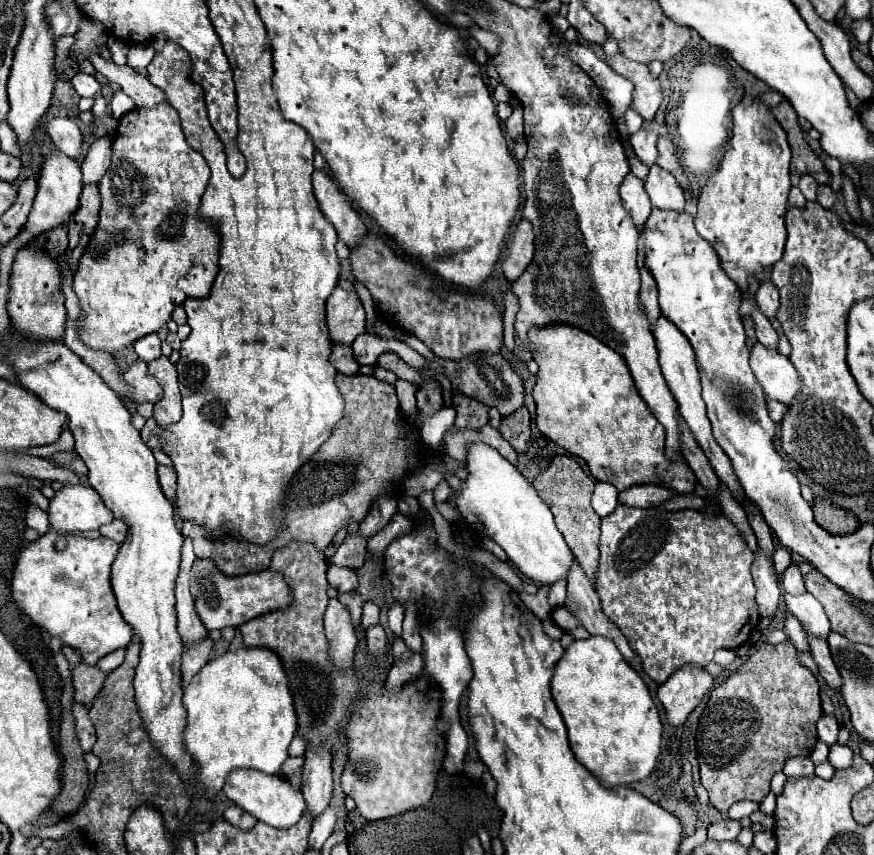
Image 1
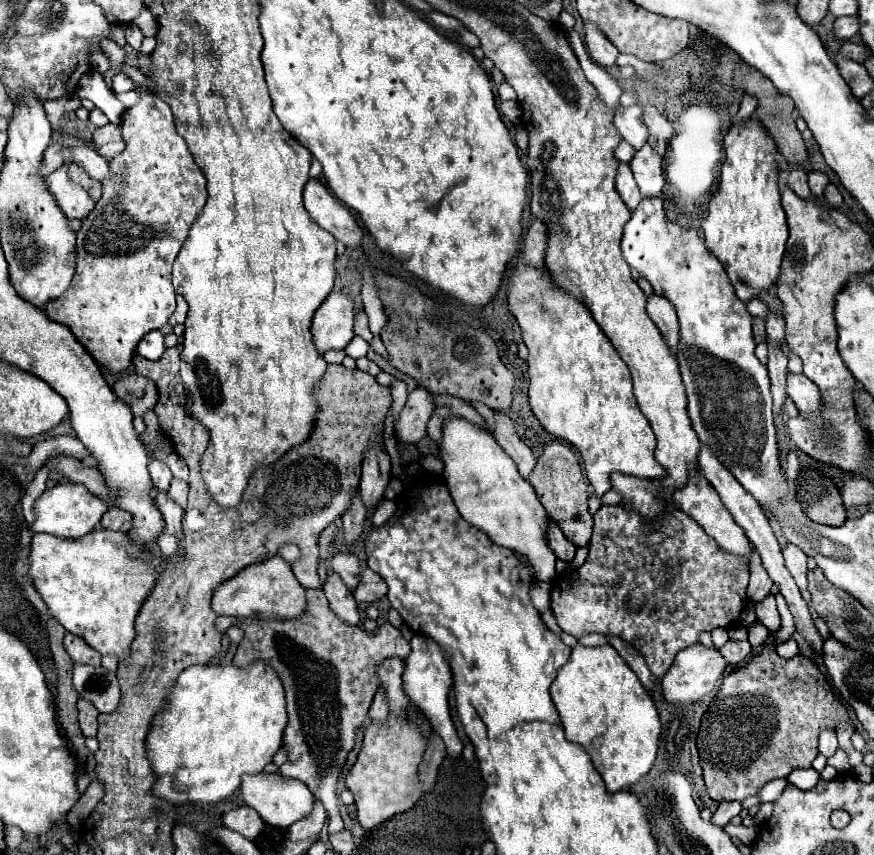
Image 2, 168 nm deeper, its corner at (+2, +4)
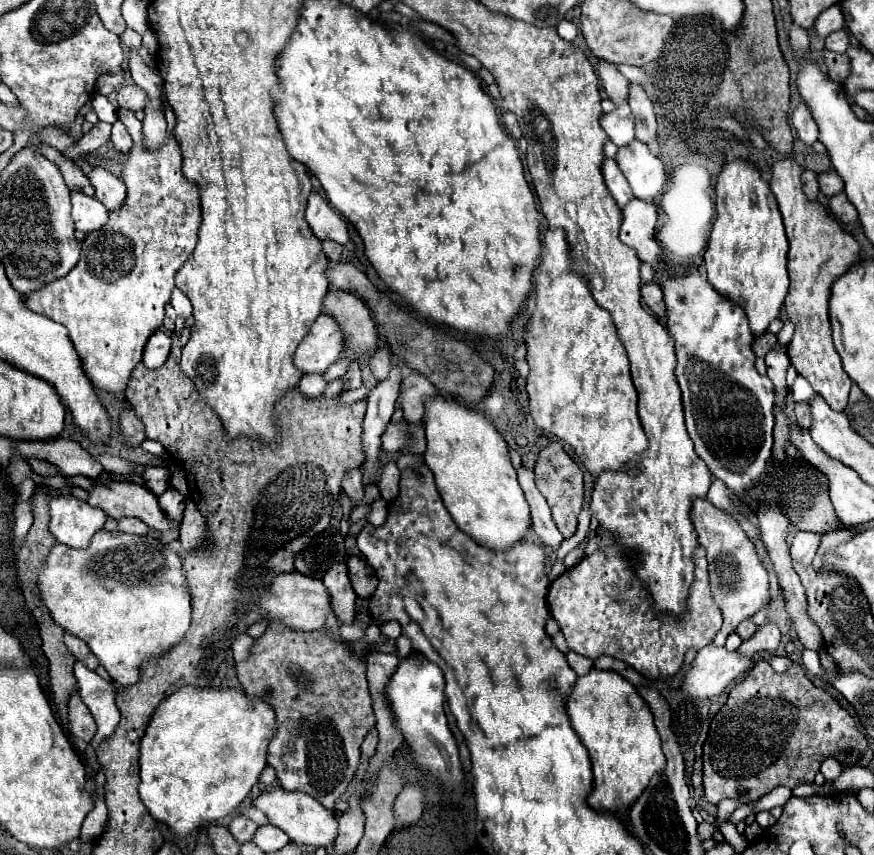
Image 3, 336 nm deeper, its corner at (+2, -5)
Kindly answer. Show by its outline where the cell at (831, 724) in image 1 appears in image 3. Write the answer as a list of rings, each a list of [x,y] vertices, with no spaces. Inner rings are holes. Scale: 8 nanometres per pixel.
[[[826,759],[824,763],[822,763],[822,767],[820,767],[820,771],[822,771],[822,775],[824,775],[824,779],[826,781],[836,781],[838,777],[840,777],[840,771],[842,771],[842,765],[836,761],[836,759]]]

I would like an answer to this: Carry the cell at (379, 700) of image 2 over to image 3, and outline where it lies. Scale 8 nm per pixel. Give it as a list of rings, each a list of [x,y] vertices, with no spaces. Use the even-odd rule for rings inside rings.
[[[372,731],[372,733],[364,739],[364,743],[362,743],[362,755],[364,755],[366,759],[370,759],[370,757],[376,753],[376,743],[378,743],[378,733]]]

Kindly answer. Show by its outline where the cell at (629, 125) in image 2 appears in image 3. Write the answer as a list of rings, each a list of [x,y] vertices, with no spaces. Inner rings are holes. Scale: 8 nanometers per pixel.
[[[628,103],[616,107],[610,113],[604,113],[600,117],[602,129],[606,131],[608,139],[616,145],[616,147],[624,147],[634,139],[634,117],[630,113]]]

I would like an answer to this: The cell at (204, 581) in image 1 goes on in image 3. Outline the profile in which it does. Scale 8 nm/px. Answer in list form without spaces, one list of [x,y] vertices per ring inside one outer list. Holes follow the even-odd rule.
[[[294,571],[294,573],[280,573],[270,585],[272,587],[268,587],[262,595],[262,605],[266,609],[268,621],[278,619],[278,621],[286,623],[288,627],[304,629],[304,631],[314,631],[314,629],[324,627],[326,615],[332,611],[332,607],[330,607],[328,589],[324,587],[324,583],[320,579],[306,577],[298,571]]]

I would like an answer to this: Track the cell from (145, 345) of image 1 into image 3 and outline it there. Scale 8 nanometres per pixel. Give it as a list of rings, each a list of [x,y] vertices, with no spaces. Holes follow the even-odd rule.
[[[156,331],[156,335],[150,335],[150,339],[144,347],[144,359],[142,359],[144,365],[150,369],[158,369],[170,353],[170,345],[172,345],[172,339],[168,333]]]

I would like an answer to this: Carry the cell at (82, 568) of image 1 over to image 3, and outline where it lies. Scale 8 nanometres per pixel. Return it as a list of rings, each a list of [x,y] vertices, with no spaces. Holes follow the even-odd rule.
[[[98,531],[86,549],[70,549],[56,543],[40,571],[40,593],[52,619],[68,633],[88,643],[114,683],[134,685],[140,677],[140,665],[162,657],[190,627],[190,589],[184,579],[180,555],[154,535],[130,535],[122,531]]]

